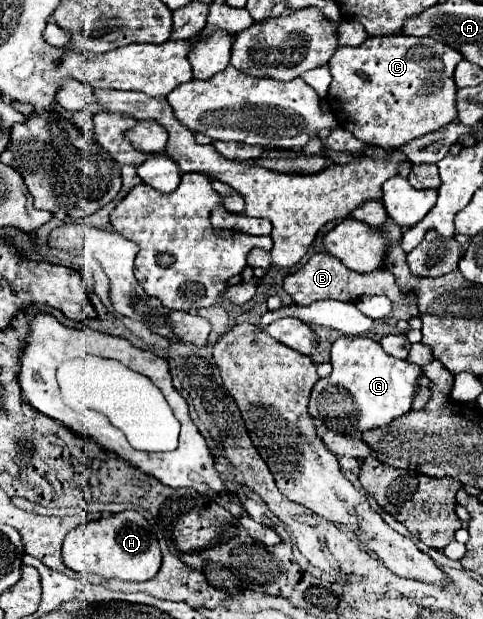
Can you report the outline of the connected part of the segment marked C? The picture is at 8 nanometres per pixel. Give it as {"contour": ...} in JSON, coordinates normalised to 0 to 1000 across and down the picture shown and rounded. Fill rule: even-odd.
{"contour":[[[820,57],[820,60],[762,60],[741,76],[700,76],[696,89],[683,92],[683,118],[687,134],[679,147],[679,170],[700,202],[720,208],[737,225],[783,234],[791,241],[828,237],[861,221],[882,215],[907,212],[919,202],[944,192],[944,134],[940,134],[940,111],[961,95],[948,79],[923,76],[923,69],[890,60],[849,60],[849,57]]]}

